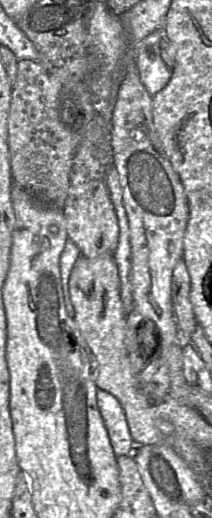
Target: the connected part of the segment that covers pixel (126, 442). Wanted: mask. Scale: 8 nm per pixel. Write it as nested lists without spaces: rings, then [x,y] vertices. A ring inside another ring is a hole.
[[[97,388],[96,399],[115,455],[117,457],[132,455],[136,444],[132,439],[124,410],[118,399],[99,388]]]

